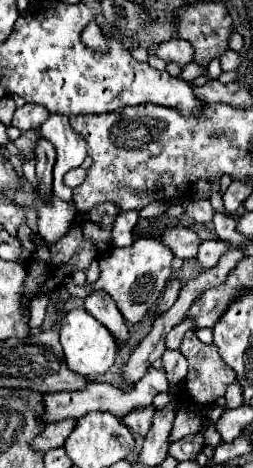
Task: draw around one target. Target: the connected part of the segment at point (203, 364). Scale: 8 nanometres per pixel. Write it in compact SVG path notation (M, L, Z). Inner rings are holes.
M196 332L184 334L180 352L188 360L188 384L186 392L180 394L180 400L202 404L198 408L204 408L206 404L212 404L216 398L224 396L226 386L236 380L234 370L224 364L218 350L210 344L200 342Z

